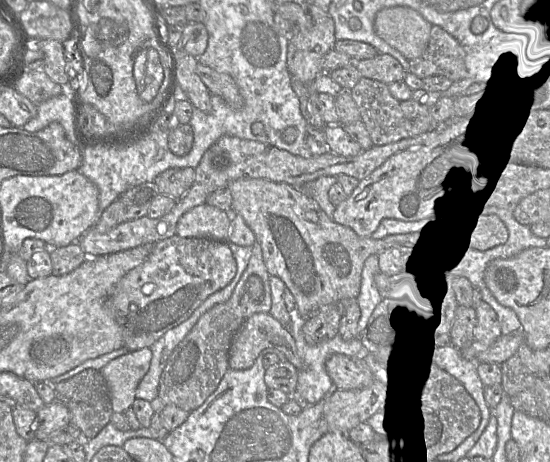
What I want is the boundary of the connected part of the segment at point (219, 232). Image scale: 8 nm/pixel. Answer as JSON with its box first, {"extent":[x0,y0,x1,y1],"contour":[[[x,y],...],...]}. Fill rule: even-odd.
{"extent":[176,204,231,241],"contour":[[[208,204],[196,206],[179,219],[176,234],[183,238],[228,241],[231,214]]]}

